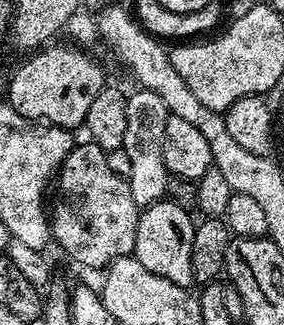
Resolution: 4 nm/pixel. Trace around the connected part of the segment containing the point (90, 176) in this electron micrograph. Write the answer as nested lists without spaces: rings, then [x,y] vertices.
[[[89,140],[75,145],[70,155],[62,162],[56,175],[56,189],[52,194],[52,221],[49,231],[55,243],[62,245],[62,250],[70,258],[75,258],[82,266],[109,267],[117,258],[133,255],[136,244],[136,228],[140,208],[132,198],[127,179],[112,172],[108,165],[106,151]]]

